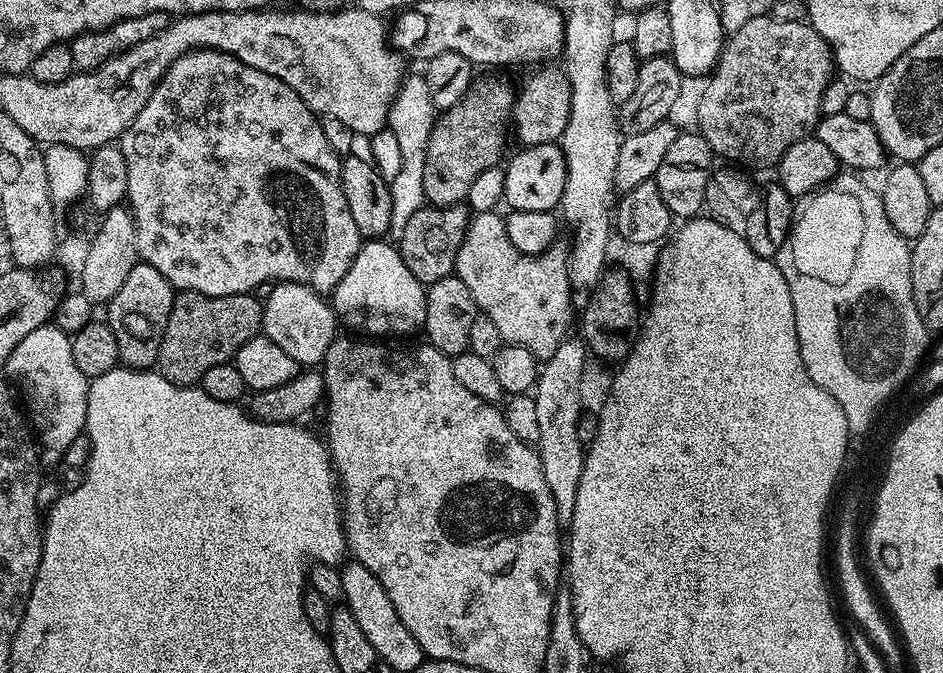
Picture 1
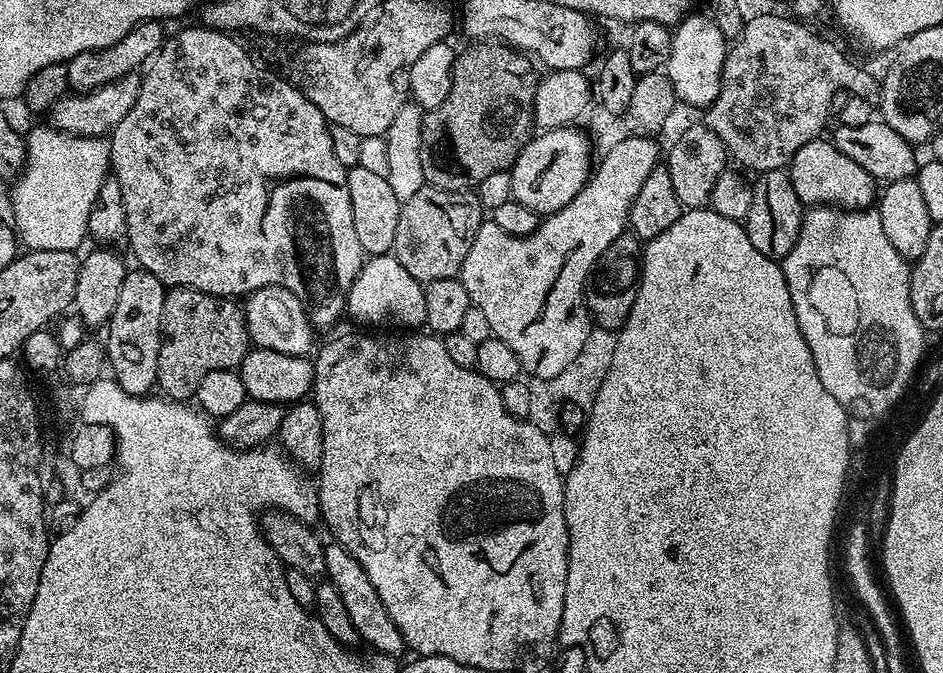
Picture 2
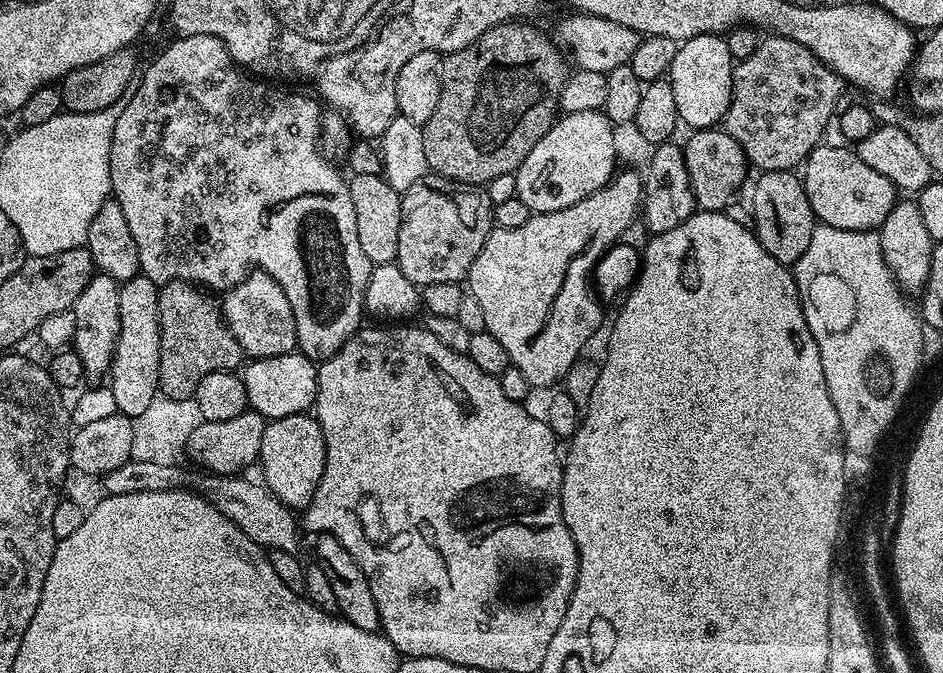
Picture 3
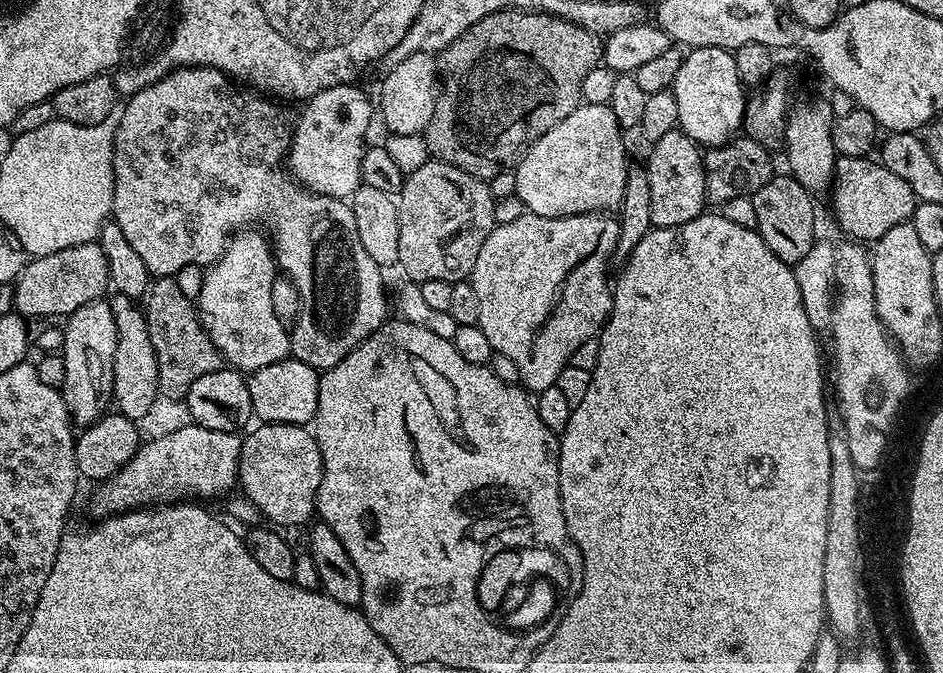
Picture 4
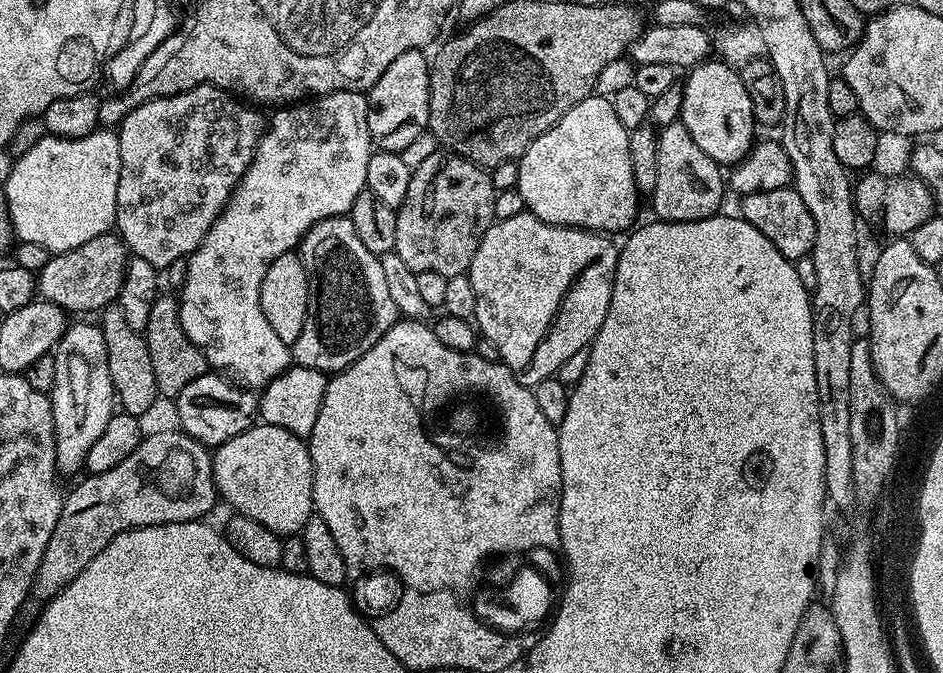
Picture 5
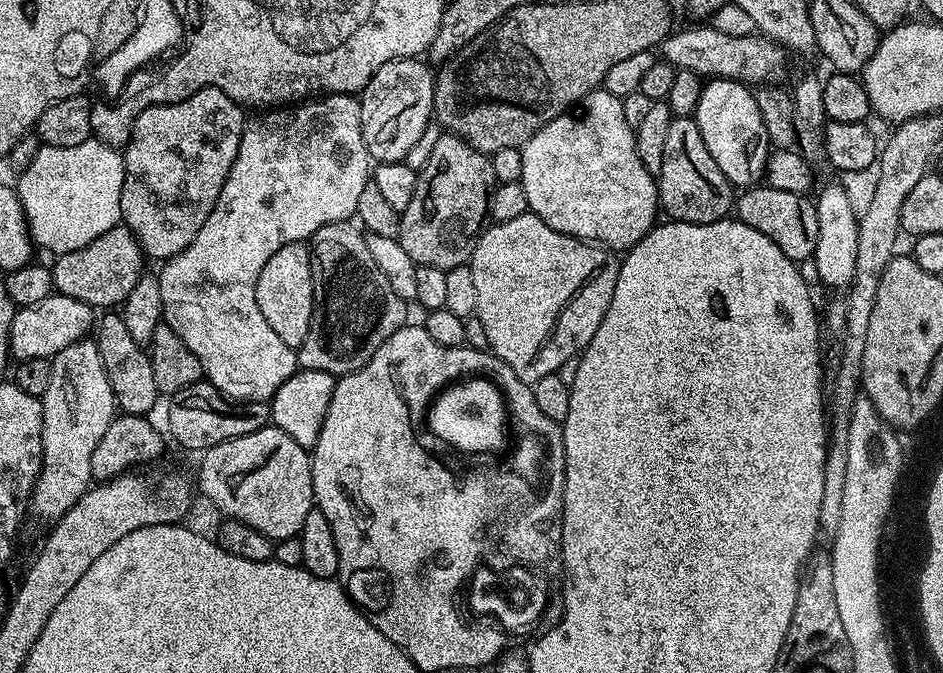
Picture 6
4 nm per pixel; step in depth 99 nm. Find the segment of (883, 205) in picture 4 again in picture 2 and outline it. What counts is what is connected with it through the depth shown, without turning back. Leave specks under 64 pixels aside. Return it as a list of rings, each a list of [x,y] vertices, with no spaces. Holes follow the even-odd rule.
[[[817,138],[806,142],[792,156],[787,169],[792,179],[794,194],[798,194],[800,203],[805,206],[825,206],[837,204],[840,210],[868,210],[873,207],[878,196],[878,184],[870,173],[862,170],[854,158],[846,158],[842,150],[838,150],[831,139]]]

